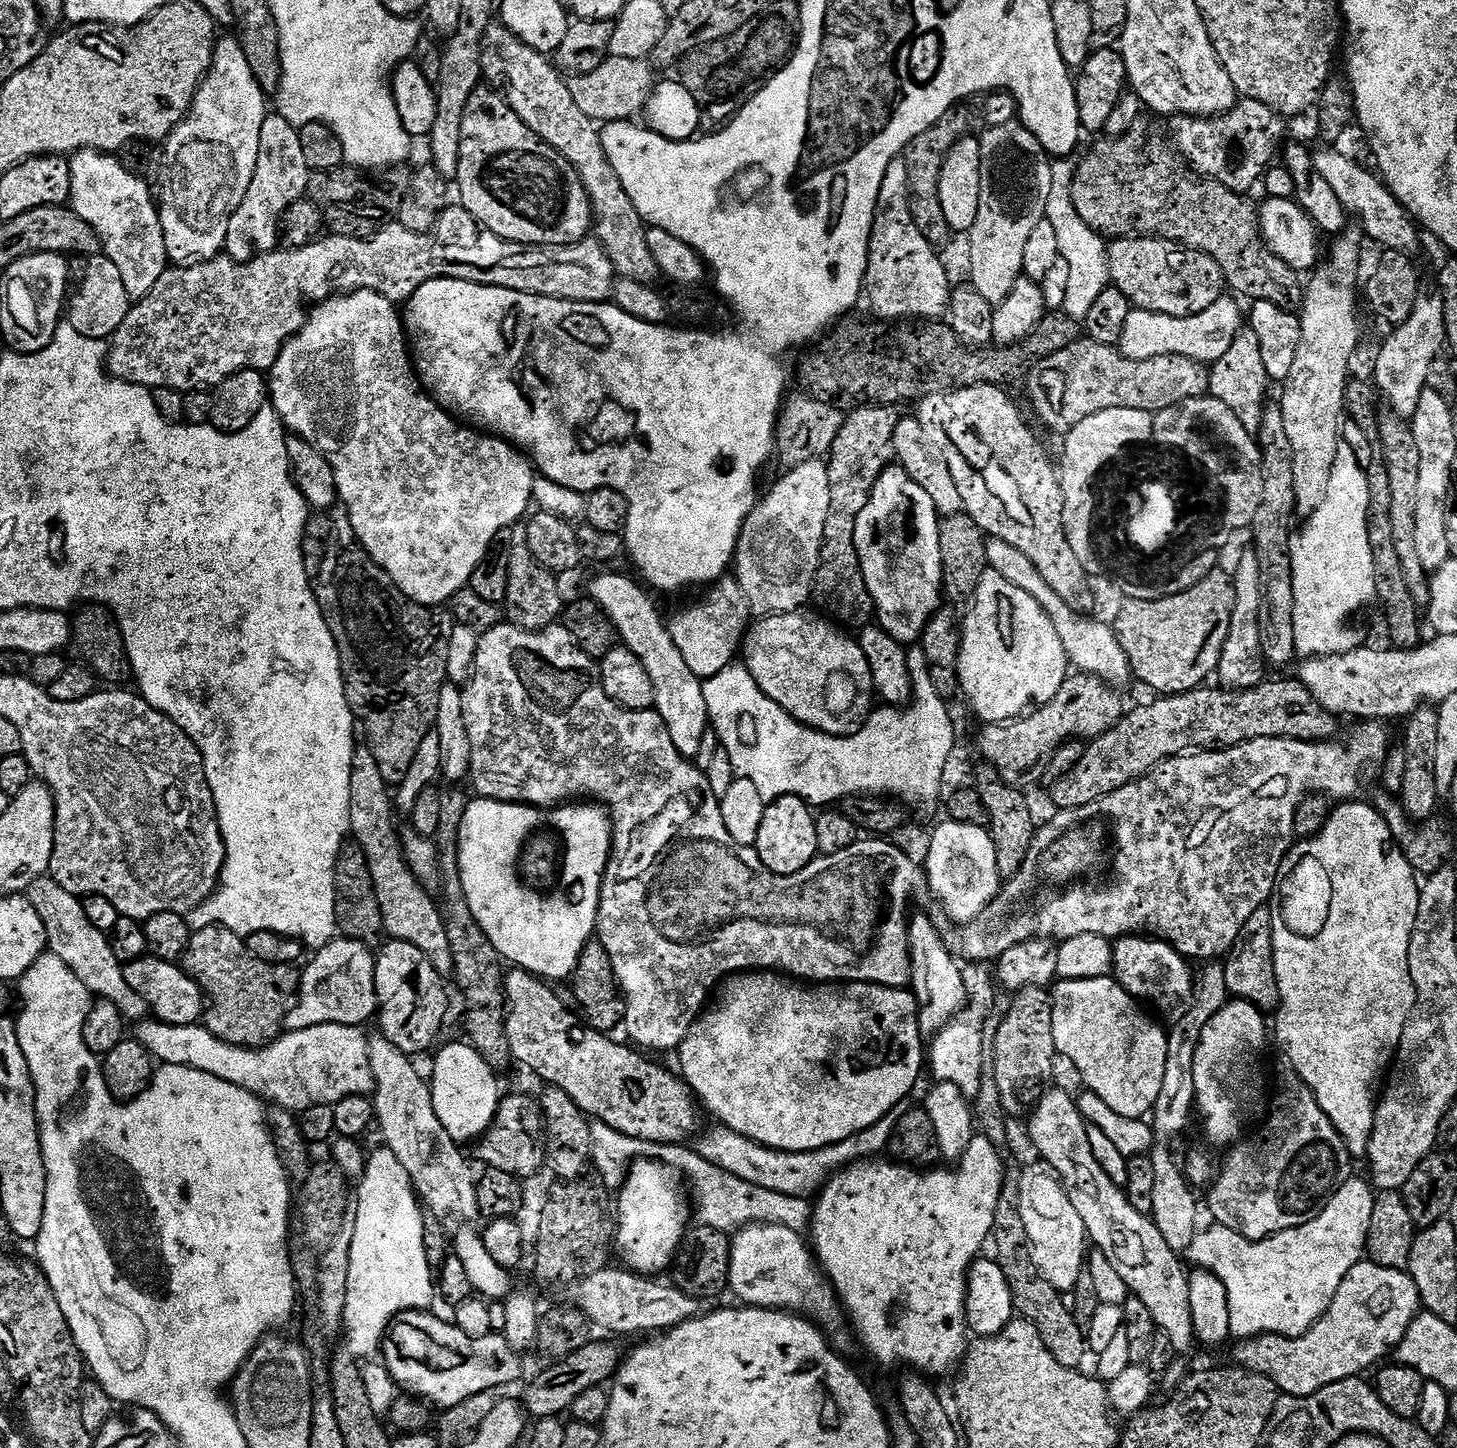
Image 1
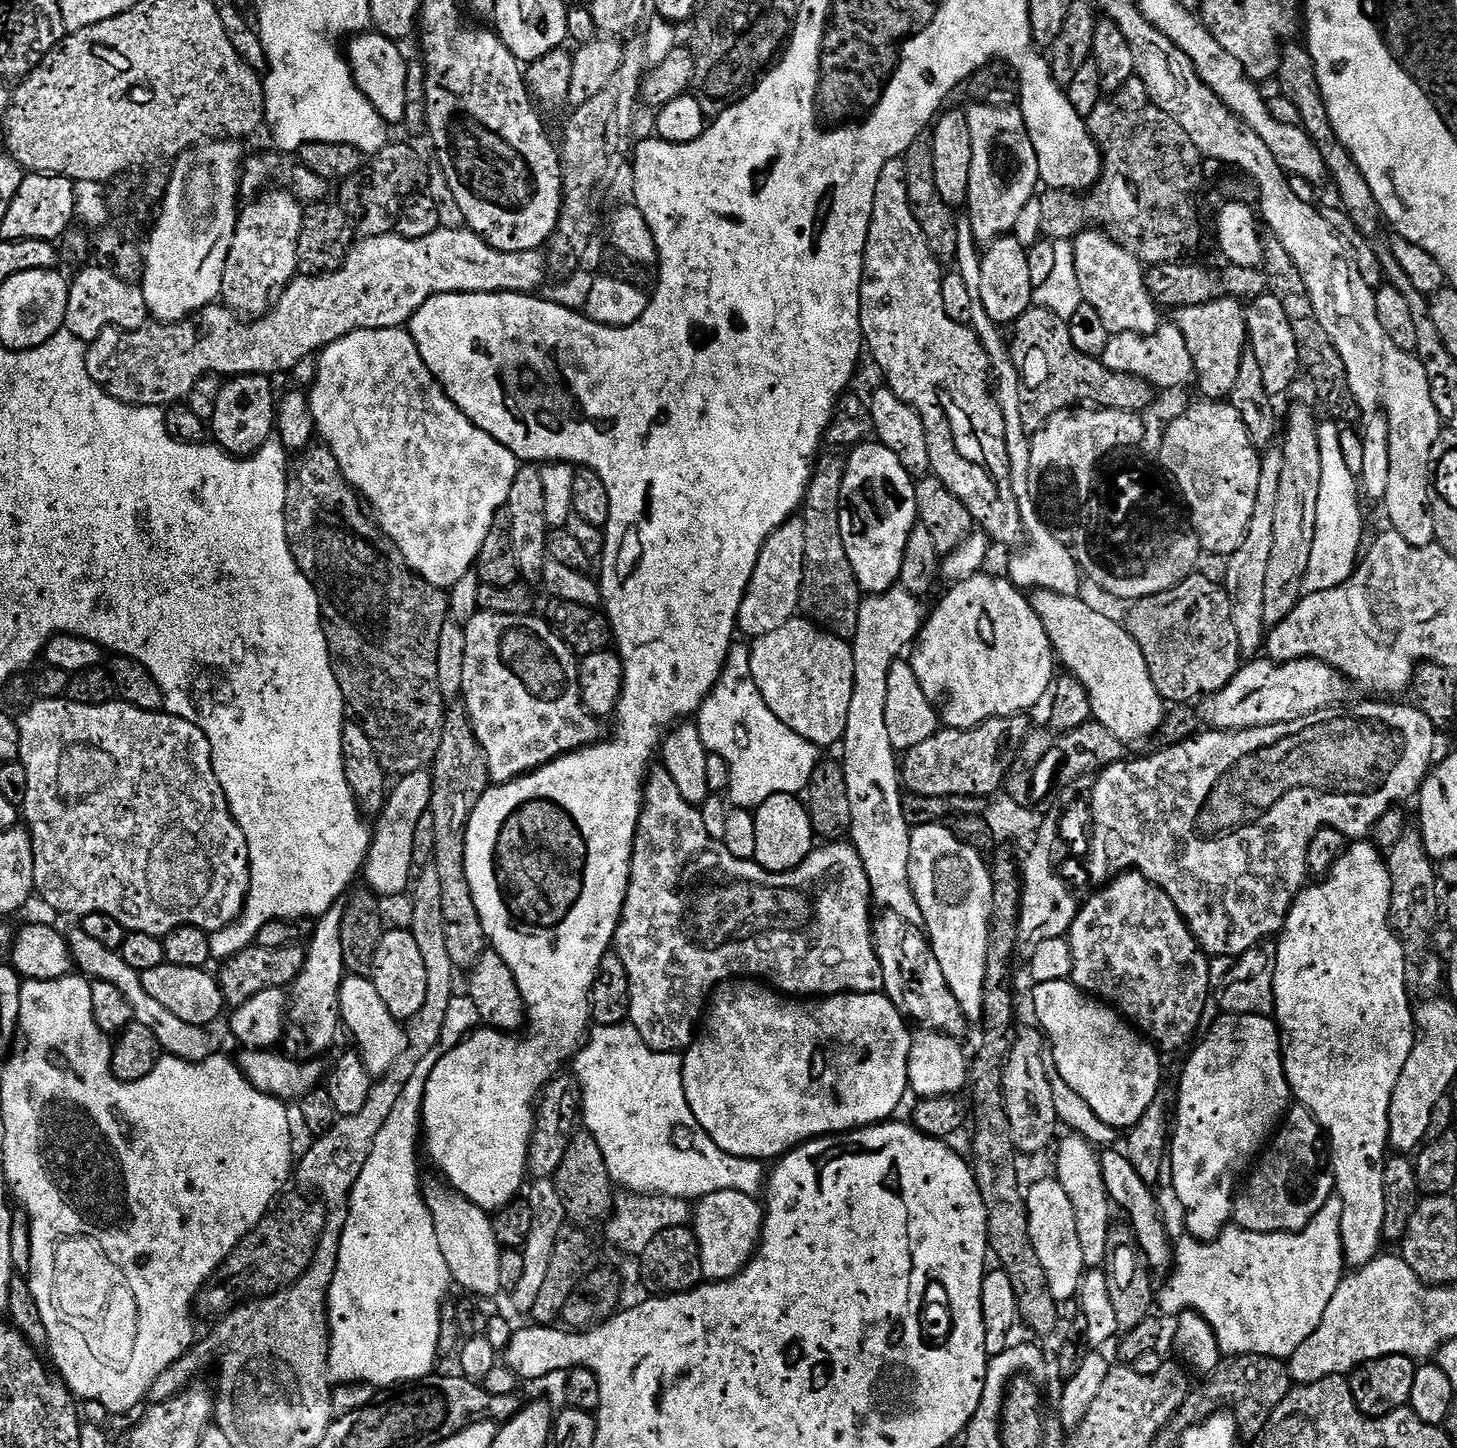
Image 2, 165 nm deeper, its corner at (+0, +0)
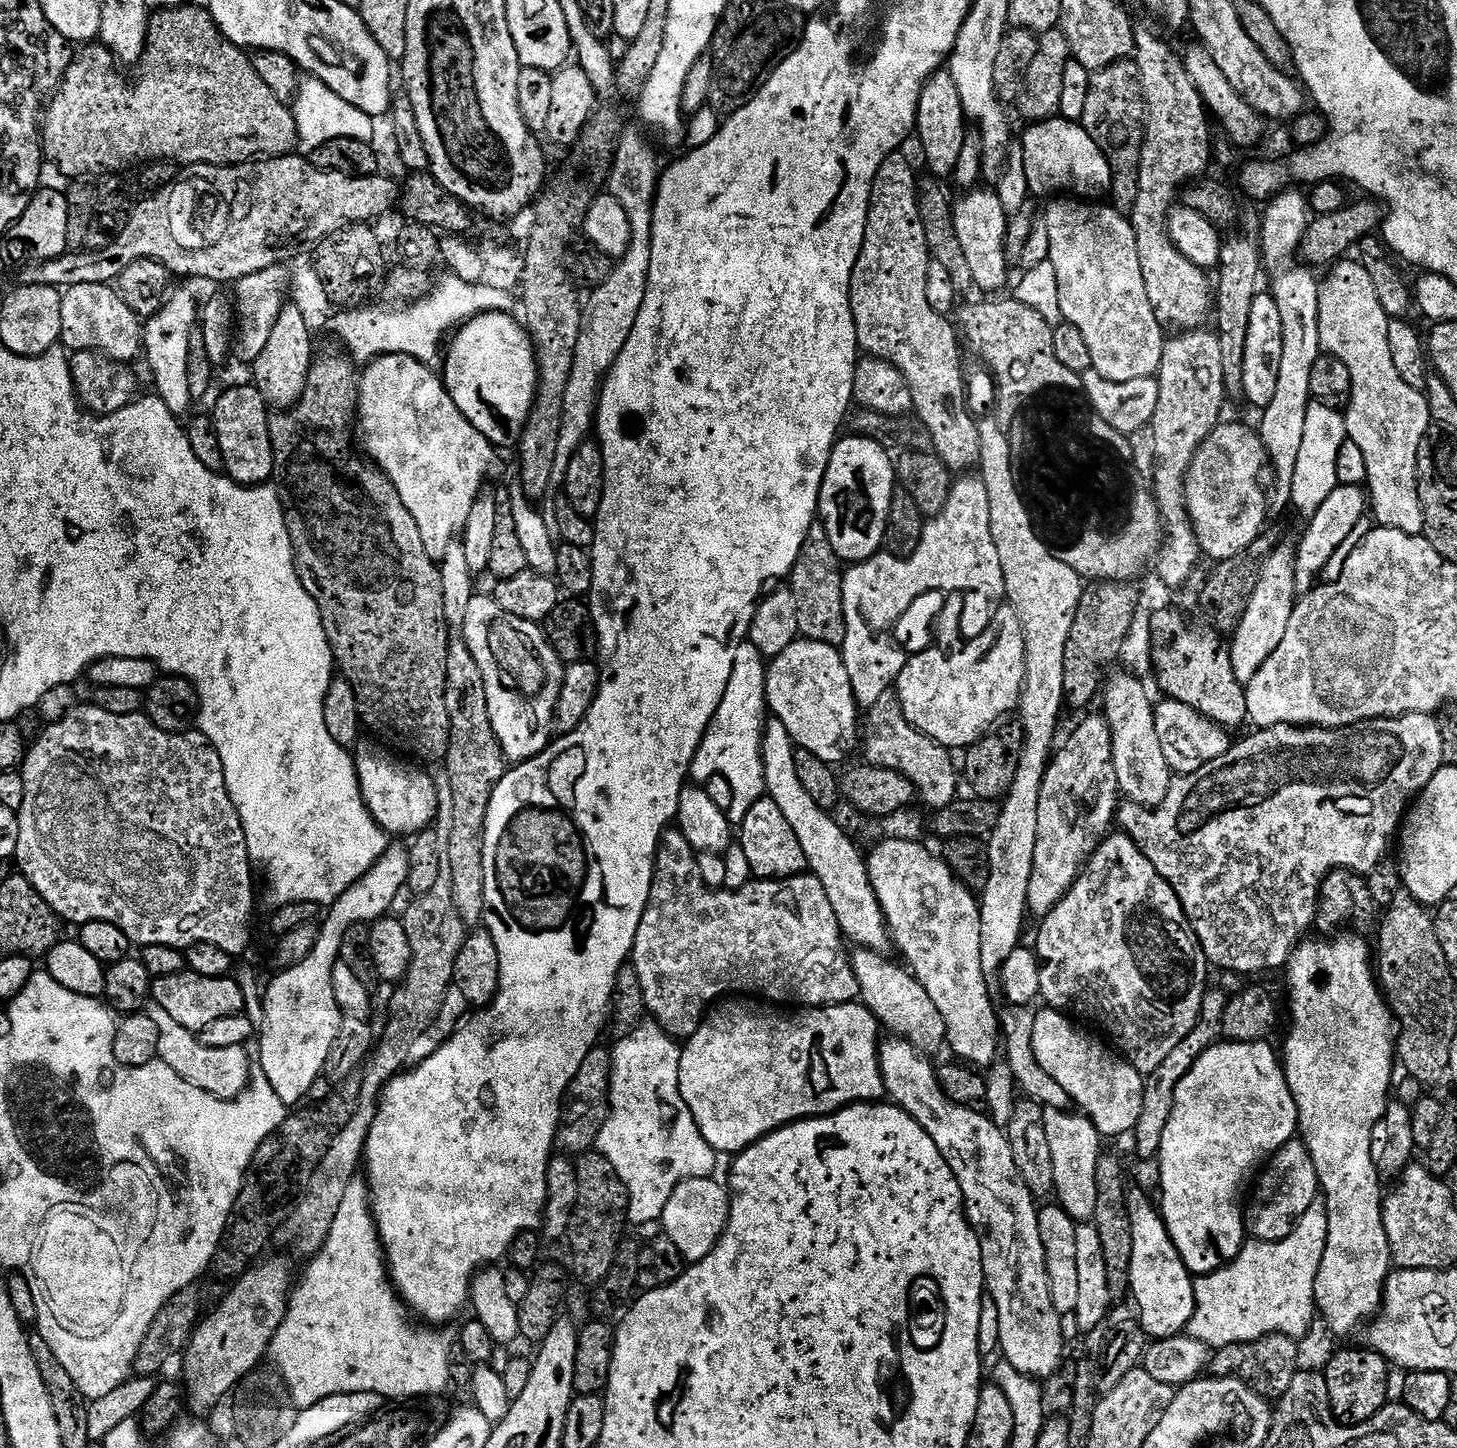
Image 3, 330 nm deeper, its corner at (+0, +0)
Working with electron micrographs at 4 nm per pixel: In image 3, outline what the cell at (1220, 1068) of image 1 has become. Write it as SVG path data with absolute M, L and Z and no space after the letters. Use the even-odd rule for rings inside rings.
M1263 1040L1213 1044L1202 1058L1198 1058L1198 1062L1194 1062L1190 1074L1178 1082L1178 1090L1174 1094L1174 1110L1170 1114L1170 1122L1166 1122L1166 1131L1162 1133L1158 1157L1158 1207L1182 1262L1196 1276L1217 1272L1238 1258L1246 1243L1246 1208L1242 1203L1246 1196L1244 1183L1248 1179L1251 1181L1257 1175L1258 1166L1271 1160L1273 1154L1298 1132L1300 1115L1294 1094L1284 1077L1281 1057L1270 1045Z

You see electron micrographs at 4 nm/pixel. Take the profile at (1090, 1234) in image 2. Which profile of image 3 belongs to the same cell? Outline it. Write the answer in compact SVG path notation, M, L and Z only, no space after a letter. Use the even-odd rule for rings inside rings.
M1044 1108L1046 1138L1050 1145L1050 1158L1054 1158L1054 1193L1061 1208L1077 1222L1092 1222L1098 1199L1098 1162L1102 1155L1100 1131L1087 1116L1076 1110Z

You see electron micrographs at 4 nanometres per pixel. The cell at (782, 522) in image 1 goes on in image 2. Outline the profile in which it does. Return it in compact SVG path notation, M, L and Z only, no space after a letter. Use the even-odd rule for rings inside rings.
M803 519L787 520L782 527L774 530L774 534L770 534L770 538L766 538L762 554L758 554L758 566L754 566L754 574L750 574L750 586L746 586L746 594L738 610L736 626L741 637L755 638L770 634L771 631L778 630L778 626L786 626L786 622L790 622L800 612L805 558L806 534Z

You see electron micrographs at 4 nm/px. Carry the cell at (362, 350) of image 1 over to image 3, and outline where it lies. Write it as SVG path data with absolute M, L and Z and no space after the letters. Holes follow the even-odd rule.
M386 353L365 363L358 376L354 428L363 455L382 469L390 482L394 482L398 498L402 498L402 502L406 502L406 510L414 514L426 554L440 562L446 548L463 533L470 510L474 510L474 502L485 491L484 483L496 464L498 452L464 417L462 410L454 406L454 398L450 398L443 379L431 371L433 369L418 358L402 353Z

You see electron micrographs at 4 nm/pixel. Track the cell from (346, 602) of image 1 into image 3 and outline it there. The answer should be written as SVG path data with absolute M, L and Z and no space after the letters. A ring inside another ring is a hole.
M317 355L312 361L308 385L300 400L291 408L277 411L268 421L270 442L276 463L274 476L277 481L280 479L278 491L280 501L284 504L284 521L290 534L296 573L302 586L306 586L310 598L314 598L314 602L322 614L322 626L326 630L326 638L332 647L332 659L339 675L348 680L350 686L354 686L354 698L358 698L358 714L361 725L367 731L369 728L370 731L377 732L381 736L377 737L385 745L391 746L397 753L403 754L405 757L415 758L420 762L425 762L424 760L444 762L447 761L448 747L450 746L450 714L446 710L446 654L448 653L450 629L443 610L440 565L430 558L430 554L426 554L426 546L422 543L422 533L418 530L418 522L414 522L414 514L410 514L410 510L406 510L406 502L402 502L402 498L398 498L398 490L394 490L394 482L390 482L390 478L386 478L382 469L365 459L354 443L352 431L356 414L357 387L358 368L347 355Z

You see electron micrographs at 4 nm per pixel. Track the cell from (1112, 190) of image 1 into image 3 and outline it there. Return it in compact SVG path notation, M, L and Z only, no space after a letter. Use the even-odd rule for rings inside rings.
M1135 59L1114 62L1100 71L1092 72L1090 94L1086 96L1086 110L1082 121L1094 142L1104 151L1108 164L1117 177L1135 177L1144 145L1146 109L1144 91L1140 85L1140 71Z

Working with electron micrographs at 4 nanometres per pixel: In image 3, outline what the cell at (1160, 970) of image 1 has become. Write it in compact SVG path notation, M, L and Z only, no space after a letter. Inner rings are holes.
M1123 834L1105 836L1096 847L1096 853L1092 859L1085 864L1074 886L1064 895L1062 903L1050 915L1043 917L1041 924L1044 925L1040 928L1040 937L1037 938L1036 944L1034 943L1034 948L1042 961L1040 995L1043 1003L1073 1018L1085 1016L1086 1019L1101 1024L1108 1031L1107 1039L1116 1040L1115 1051L1132 1064L1134 1070L1138 1070L1141 1076L1146 1078L1151 1072L1158 1070L1158 1066L1162 1066L1162 1062L1166 1062L1167 1056L1174 1051L1174 1046L1178 1046L1178 1042L1182 1042L1182 1038L1186 1038L1186 1034L1190 1034L1190 1030L1194 1030L1194 1026L1200 1020L1204 996L1210 991L1210 983L1208 984L1210 965L1198 934L1192 929L1192 923L1188 921L1188 916L1184 913L1178 894L1174 894L1170 882L1166 882L1166 878L1162 878L1162 874L1154 870L1154 862L1146 858L1144 851L1130 837Z

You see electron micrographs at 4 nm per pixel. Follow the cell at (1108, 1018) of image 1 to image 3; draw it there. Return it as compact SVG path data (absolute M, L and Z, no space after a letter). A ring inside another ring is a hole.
M1047 1006L1041 1009L1030 1020L1034 1055L1039 1065L1066 1090L1071 1103L1091 1120L1101 1137L1124 1136L1127 1132L1129 1135L1135 1129L1138 1114L1142 1114L1145 1077L1103 1039L1095 1040L1076 1028L1073 1017Z

